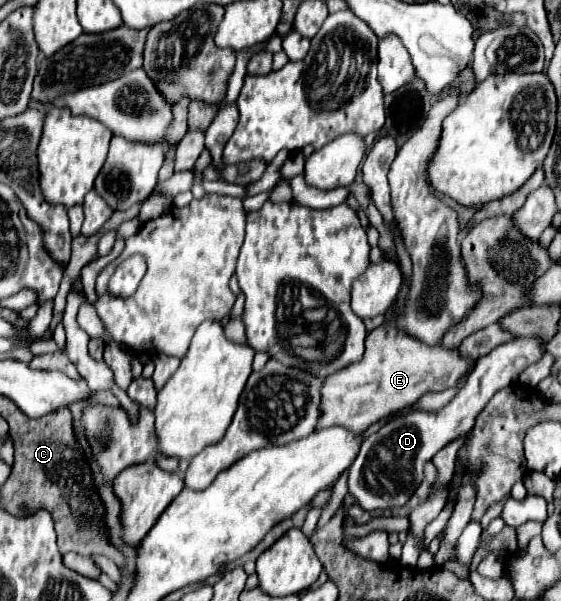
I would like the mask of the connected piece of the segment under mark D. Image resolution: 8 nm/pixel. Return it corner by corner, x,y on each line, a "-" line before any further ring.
516,337
508,343
502,343
476,361
476,367
470,373
466,385
444,409
434,413
412,411
382,425
362,443
358,457
350,467
348,489
354,499
368,511
402,507
420,485
424,463
430,461
434,453
438,453
438,449
442,449
446,443
454,441
462,433
468,433
490,397
494,397
496,391
518,381
520,373
528,365
542,359
542,353
544,345
542,341
538,341
538,337

